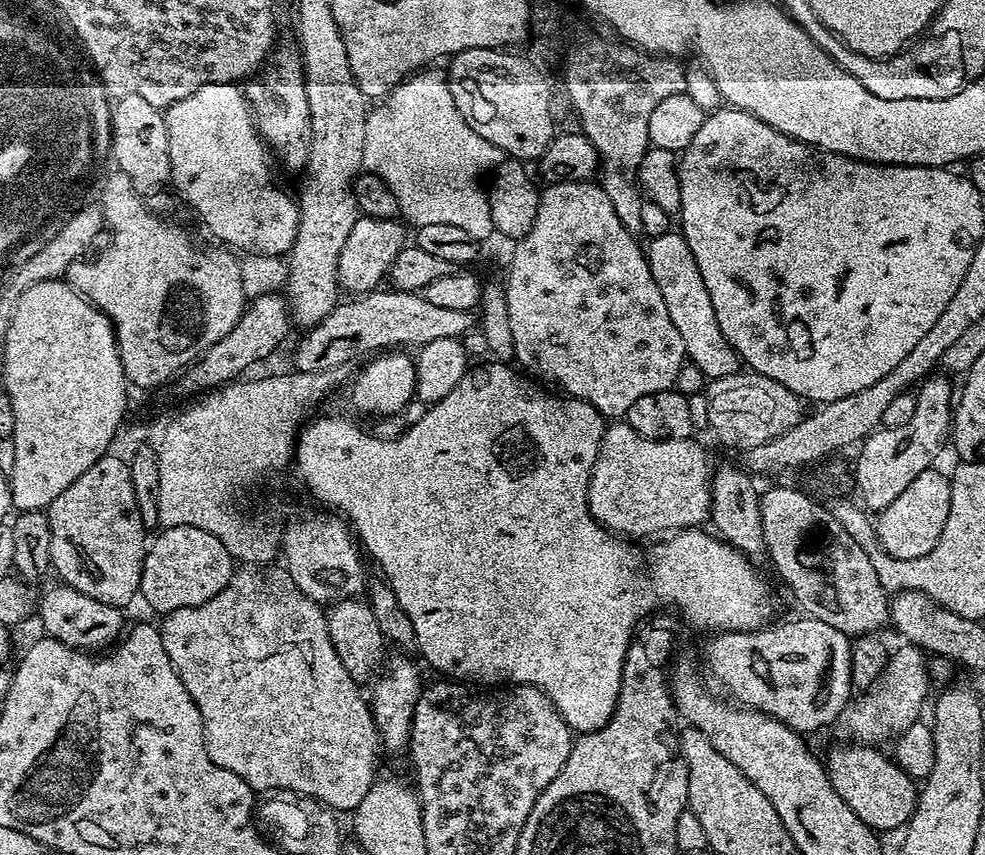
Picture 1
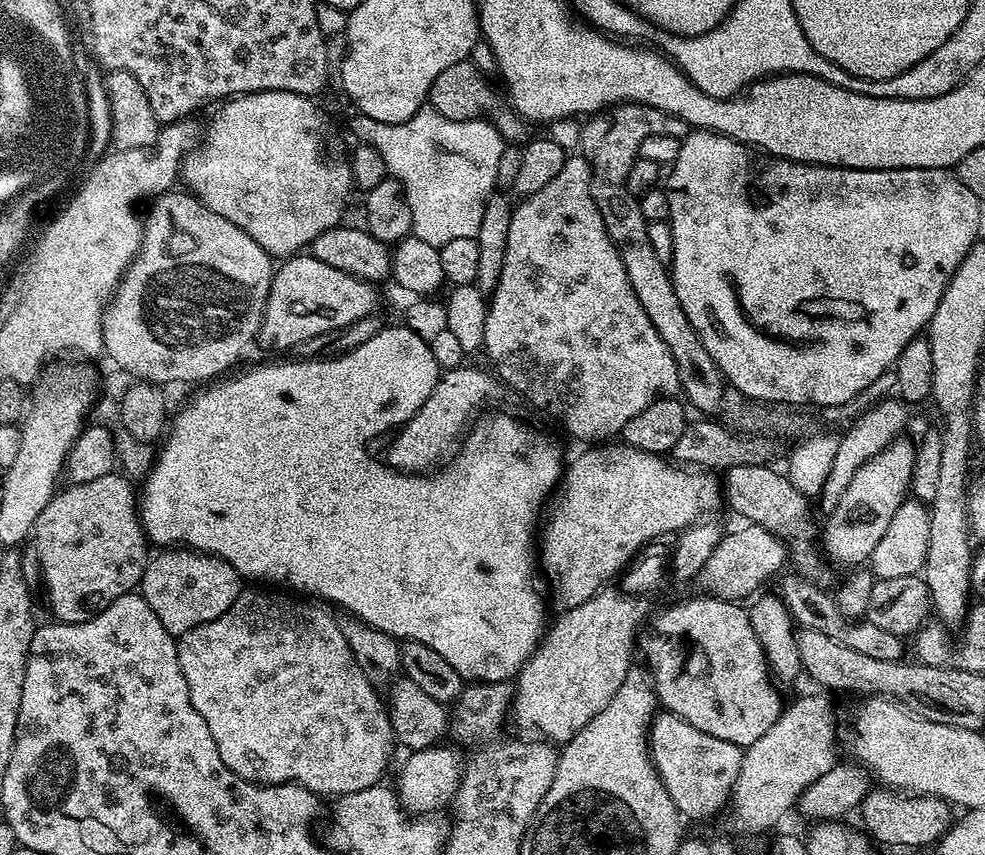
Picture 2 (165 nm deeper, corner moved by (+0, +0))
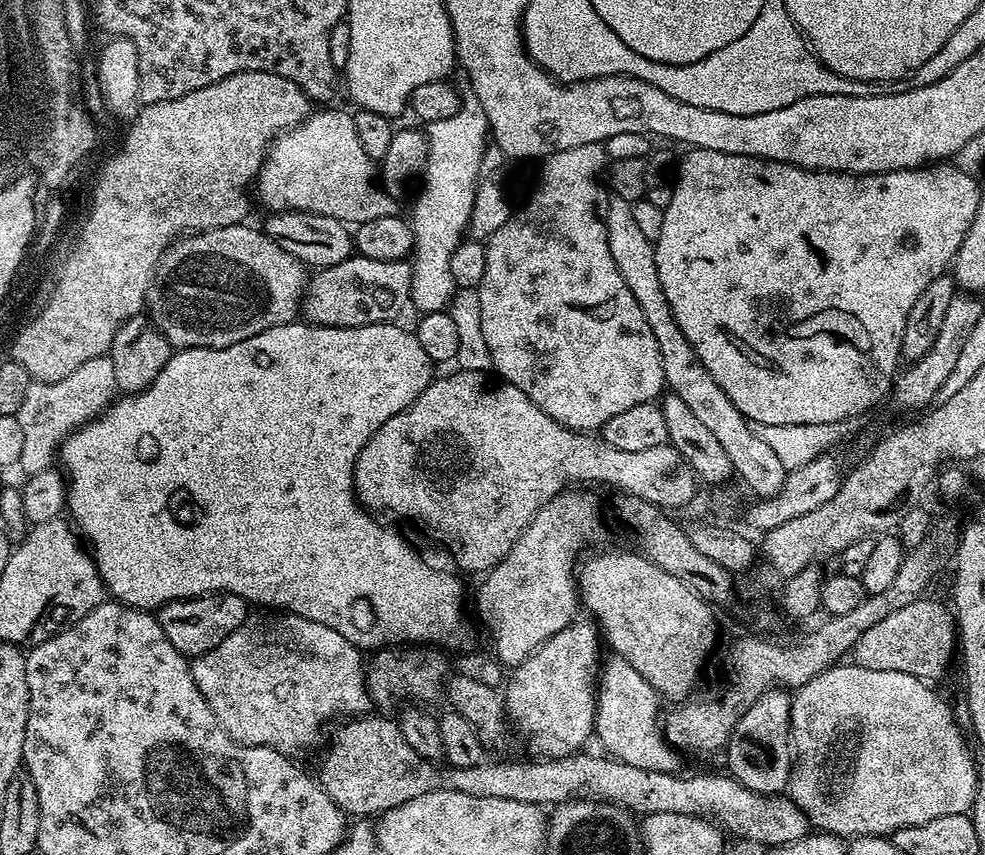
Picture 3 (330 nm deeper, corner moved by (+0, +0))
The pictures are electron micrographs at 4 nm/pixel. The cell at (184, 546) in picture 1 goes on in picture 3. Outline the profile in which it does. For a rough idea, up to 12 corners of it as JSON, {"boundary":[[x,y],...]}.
{"boundary":[[229,592],[172,600],[158,619],[174,650],[214,650],[249,615]]}

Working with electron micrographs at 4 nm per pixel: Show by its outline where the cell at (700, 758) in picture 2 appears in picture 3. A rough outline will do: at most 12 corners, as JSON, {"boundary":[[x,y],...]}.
{"boundary":[[621,656],[603,661],[595,739],[642,770],[681,757],[656,720],[658,693]]}

